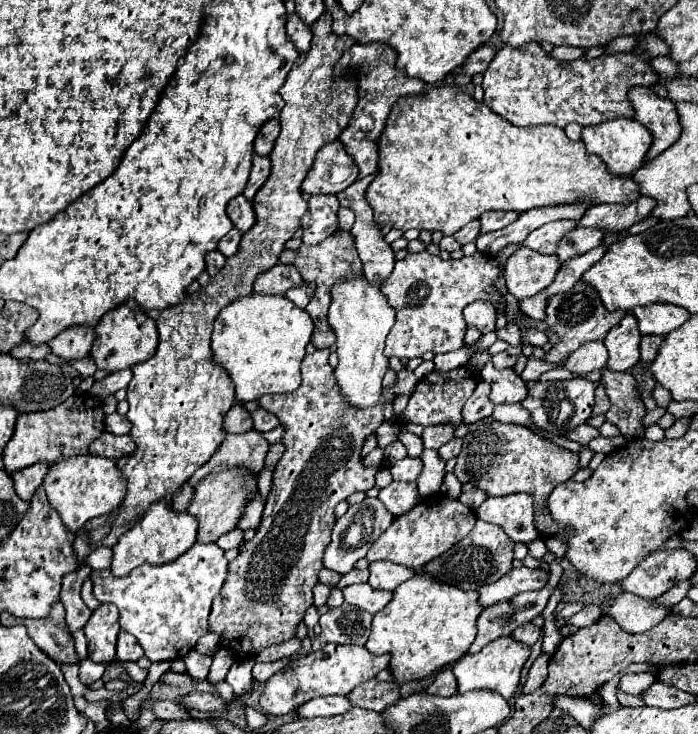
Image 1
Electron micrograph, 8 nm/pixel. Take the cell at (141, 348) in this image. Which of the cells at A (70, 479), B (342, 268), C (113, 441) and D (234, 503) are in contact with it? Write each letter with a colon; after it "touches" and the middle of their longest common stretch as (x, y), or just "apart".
A: apart
B: apart
C: apart
D: apart

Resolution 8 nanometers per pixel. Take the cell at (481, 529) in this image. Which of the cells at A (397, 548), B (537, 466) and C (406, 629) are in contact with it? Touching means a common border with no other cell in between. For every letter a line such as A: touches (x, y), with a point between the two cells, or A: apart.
A: touches (451, 547)
B: apart
C: touches (446, 582)

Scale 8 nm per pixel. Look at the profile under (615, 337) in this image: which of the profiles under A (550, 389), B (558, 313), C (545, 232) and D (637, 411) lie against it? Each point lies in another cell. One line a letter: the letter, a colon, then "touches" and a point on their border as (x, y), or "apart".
A: apart
B: touches (614, 326)
C: apart
D: touches (616, 370)

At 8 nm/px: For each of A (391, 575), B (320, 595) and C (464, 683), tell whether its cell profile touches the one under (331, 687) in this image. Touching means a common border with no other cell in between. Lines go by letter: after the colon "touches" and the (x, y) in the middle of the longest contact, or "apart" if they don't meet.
A: apart
B: apart
C: apart

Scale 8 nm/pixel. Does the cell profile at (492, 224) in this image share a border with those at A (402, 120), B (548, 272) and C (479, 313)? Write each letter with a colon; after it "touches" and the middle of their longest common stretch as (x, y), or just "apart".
A: touches (498, 209)
B: apart
C: apart

